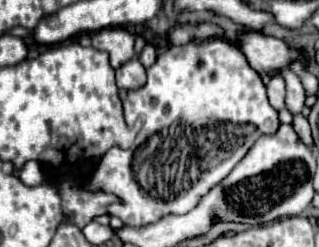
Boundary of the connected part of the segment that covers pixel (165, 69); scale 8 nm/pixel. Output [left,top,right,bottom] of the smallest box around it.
[86,39,280,227]

